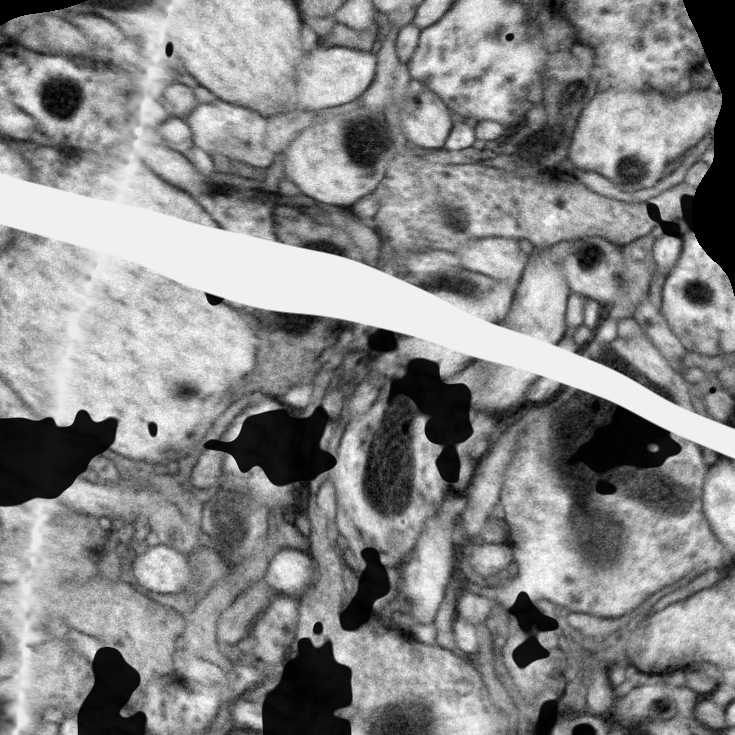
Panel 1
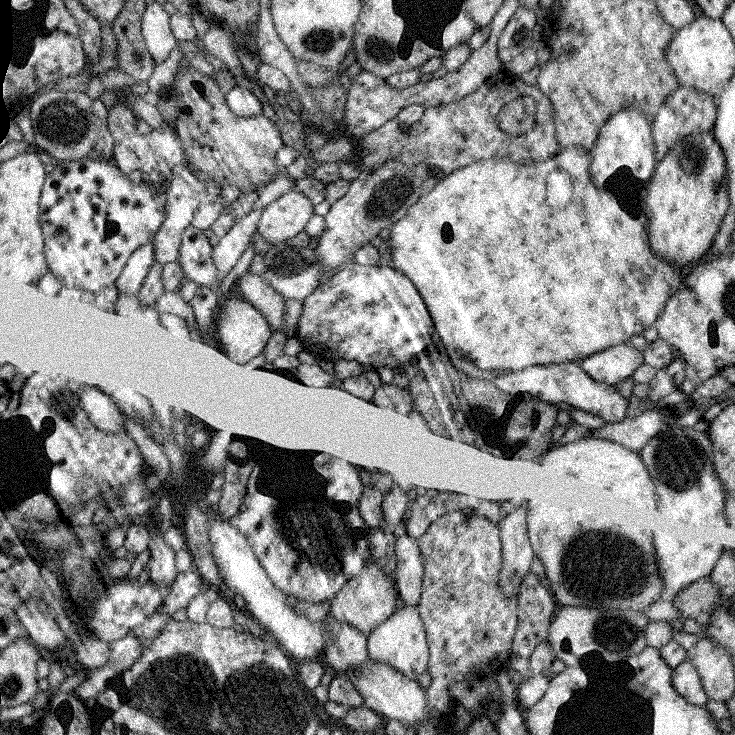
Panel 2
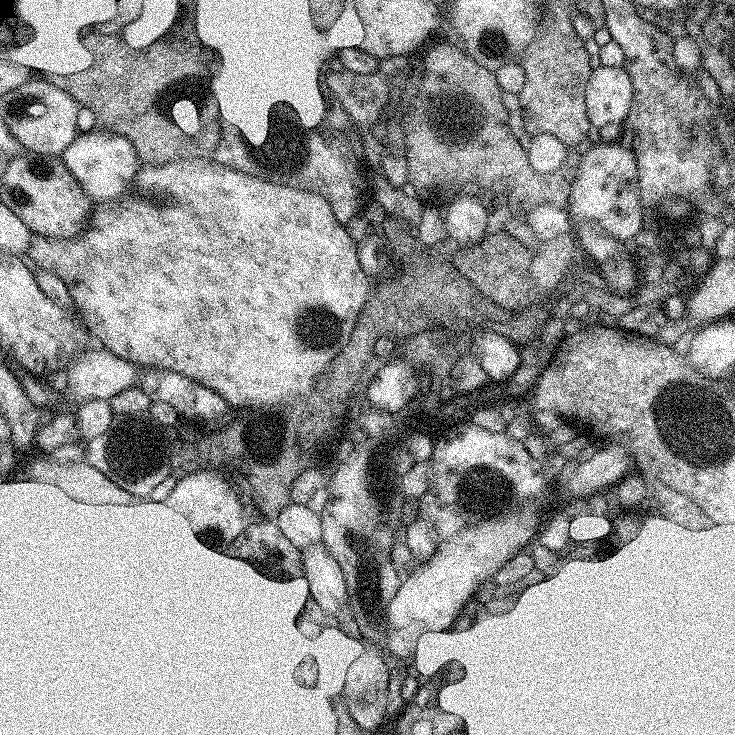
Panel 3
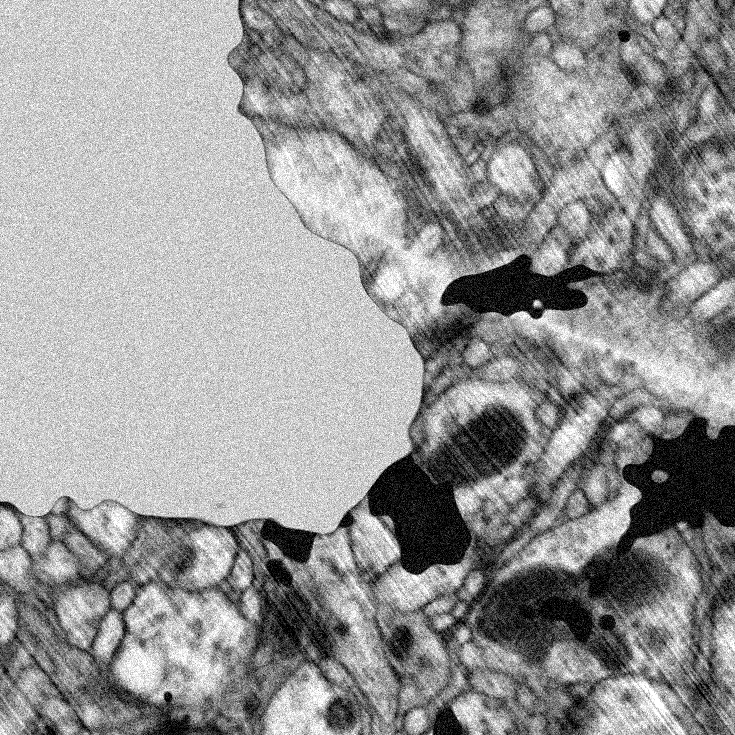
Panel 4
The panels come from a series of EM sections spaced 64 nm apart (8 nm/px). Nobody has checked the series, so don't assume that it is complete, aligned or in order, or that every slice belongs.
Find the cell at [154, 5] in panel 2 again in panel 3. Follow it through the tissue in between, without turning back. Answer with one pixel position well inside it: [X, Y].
[608, 95]

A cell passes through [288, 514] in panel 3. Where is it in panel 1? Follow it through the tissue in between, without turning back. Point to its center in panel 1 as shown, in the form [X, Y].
[428, 262]

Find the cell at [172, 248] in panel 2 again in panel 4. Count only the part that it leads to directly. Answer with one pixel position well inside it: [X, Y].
[616, 171]

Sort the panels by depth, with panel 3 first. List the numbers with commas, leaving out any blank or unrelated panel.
3, 1, 4, 2

